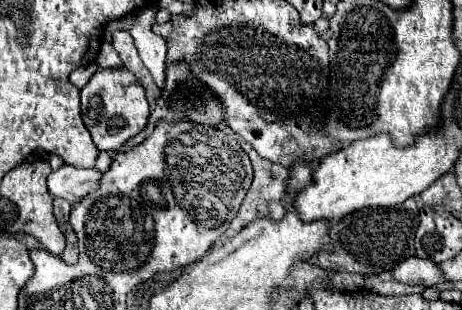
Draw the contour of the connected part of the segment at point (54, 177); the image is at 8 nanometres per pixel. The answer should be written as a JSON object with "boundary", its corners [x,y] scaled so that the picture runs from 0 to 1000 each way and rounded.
{"boundary":[[[136,532],[106,558],[102,603],[115,635],[136,635],[158,661],[201,616],[214,597],[214,577],[219,558],[210,545],[162,545],[154,532]]]}

